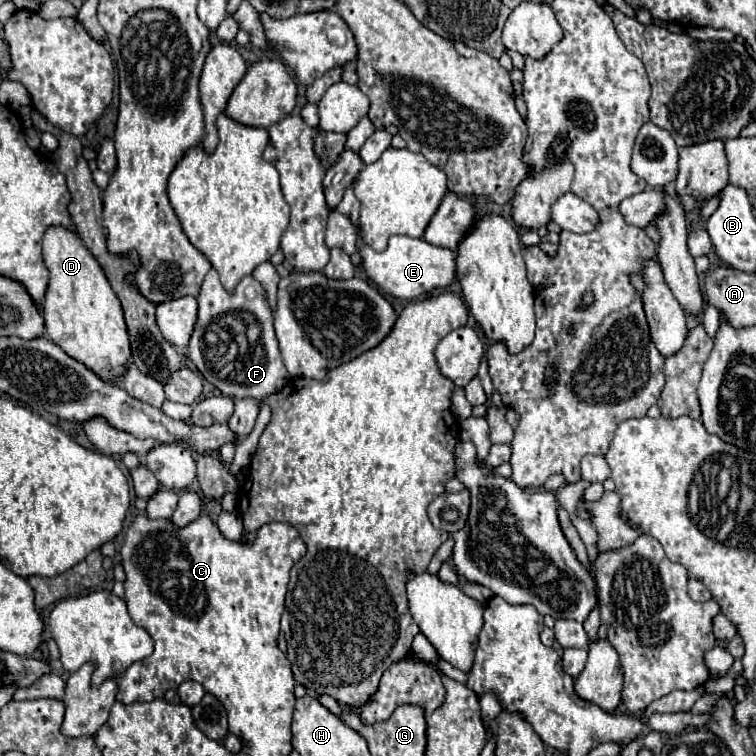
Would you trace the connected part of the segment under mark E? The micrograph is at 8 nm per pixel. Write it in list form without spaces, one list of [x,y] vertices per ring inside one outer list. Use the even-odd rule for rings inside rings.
[[[393,235],[389,239],[389,247],[381,253],[373,251],[371,247],[363,245],[361,239],[357,241],[357,249],[363,257],[363,267],[369,279],[373,279],[385,293],[399,297],[399,299],[419,299],[429,295],[433,289],[445,289],[455,281],[457,263],[455,251],[437,247],[427,243],[425,239],[413,239],[407,235]]]

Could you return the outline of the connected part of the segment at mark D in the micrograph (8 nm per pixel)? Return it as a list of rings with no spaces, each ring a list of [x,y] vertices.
[[[51,225],[43,235],[43,261],[49,269],[49,287],[43,301],[43,315],[45,315],[45,331],[53,343],[57,343],[67,355],[73,359],[85,363],[91,371],[95,371],[105,381],[115,381],[115,377],[121,377],[125,373],[125,363],[131,357],[129,347],[129,335],[123,321],[123,311],[117,295],[111,291],[111,285],[107,283],[107,277],[103,275],[103,269],[99,267],[97,259],[83,247],[83,241],[79,235],[67,227]]]

